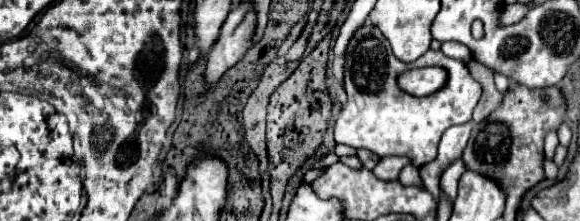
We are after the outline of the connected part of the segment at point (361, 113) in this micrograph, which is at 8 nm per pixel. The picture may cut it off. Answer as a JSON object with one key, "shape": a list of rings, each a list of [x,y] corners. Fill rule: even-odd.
{"shape":[[[368,22],[352,36],[346,48],[344,82],[348,102],[334,126],[336,144],[366,148],[380,158],[406,156],[410,158],[412,166],[424,166],[432,162],[436,158],[442,132],[454,124],[470,122],[478,98],[482,96],[482,86],[472,78],[466,64],[446,58],[442,52],[426,52],[416,62],[404,64],[394,58],[382,32],[376,32],[376,28]],[[404,90],[414,96],[406,94]]]}

